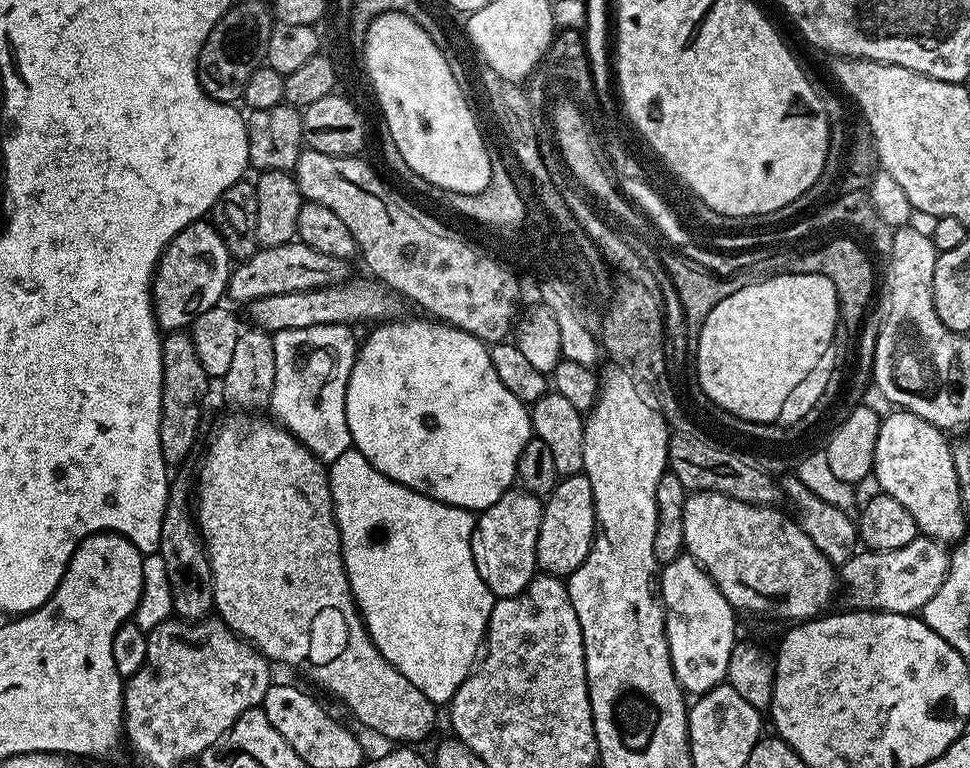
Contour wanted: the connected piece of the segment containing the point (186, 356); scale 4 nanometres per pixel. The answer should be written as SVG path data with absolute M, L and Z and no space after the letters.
M191 331L167 333L162 339L162 414L158 438L162 442L164 461L170 466L182 463L191 454L192 447L200 436L200 403L208 392L208 384L210 384L210 377L202 368L202 362L198 360L198 350L194 350Z

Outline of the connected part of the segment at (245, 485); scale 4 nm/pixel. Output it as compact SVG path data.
M271 419L268 420L256 420L252 425L243 424L240 420L226 421L225 424L213 434L212 441L208 444L208 453L205 454L204 461L200 464L200 477L197 478L196 484L194 480L194 515L196 517L196 527L200 529L200 538L204 542L204 550L208 553L207 567L209 569L212 568L212 572L210 571L210 579L212 581L212 595L214 597L215 611L218 613L219 619L223 620L228 628L232 629L240 639L247 640L252 647L258 649L268 661L276 663L277 660L280 664L289 664L292 668L301 668L310 679L317 680L320 684L325 684L325 686L352 711L353 718L356 719L358 723L365 724L370 731L377 732L378 735L385 736L388 740L396 740L392 742L416 742L412 740L422 739L423 736L431 730L432 723L436 720L436 712L438 712L437 705L432 704L430 698L426 698L426 694L422 694L422 690L418 690L418 686L413 686L406 678L402 678L402 674L398 674L398 670L394 670L394 666L390 666L390 662L386 662L386 658L382 658L382 654L374 646L374 642L370 638L367 628L364 627L364 618L361 616L360 609L356 606L356 600L352 596L348 575L344 569L344 559L340 553L340 531L336 525L336 512L332 508L332 495L330 494L330 486L328 485L328 469L324 461L319 460L301 440L294 438L279 423L273 422Z

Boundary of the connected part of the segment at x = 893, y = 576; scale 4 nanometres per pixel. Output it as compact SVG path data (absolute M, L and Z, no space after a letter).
M920 534L914 542L906 542L898 550L860 550L839 569L838 576L848 587L847 607L852 610L867 610L869 612L893 612L894 614L906 614L911 616L919 613L938 594L942 582L948 577L949 549L941 541L931 540L929 536Z

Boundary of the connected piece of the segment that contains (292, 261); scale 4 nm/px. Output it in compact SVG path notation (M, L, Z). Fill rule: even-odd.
M299 242L260 248L248 260L239 261L233 267L228 278L227 299L237 300L241 306L247 306L253 300L266 298L270 294L287 292L305 292L311 288L331 288L333 284L342 284L349 279L349 261L334 258L330 254L318 254L310 246Z

